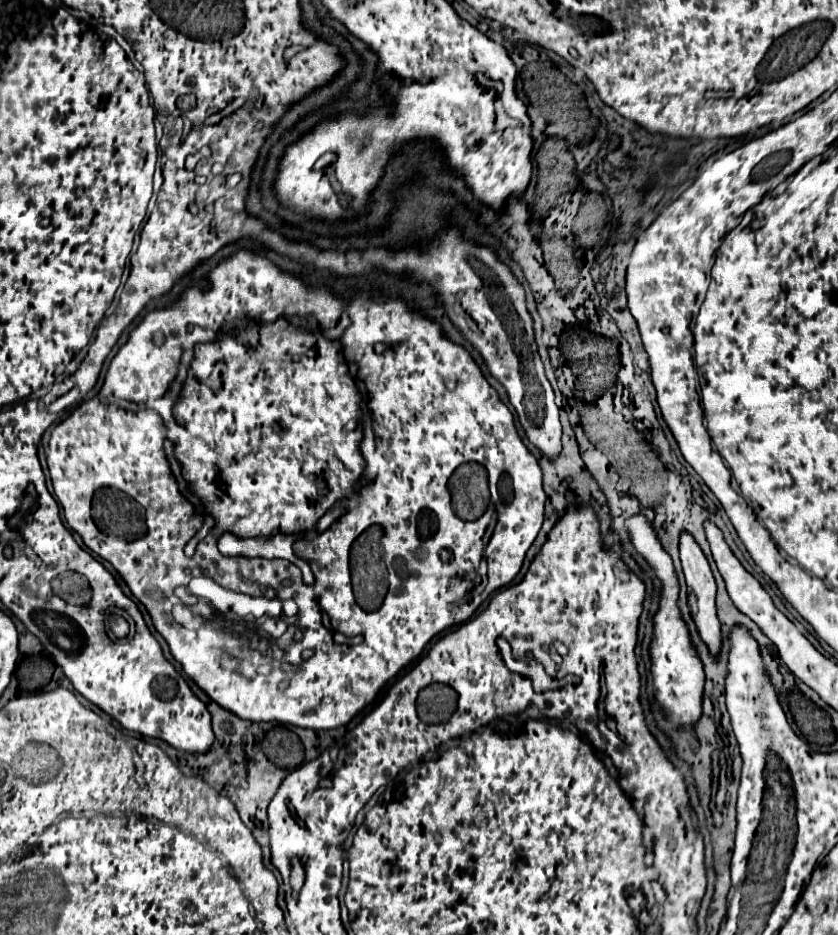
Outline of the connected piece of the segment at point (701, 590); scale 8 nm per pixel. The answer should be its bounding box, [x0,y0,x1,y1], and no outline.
[680,531,722,655]

